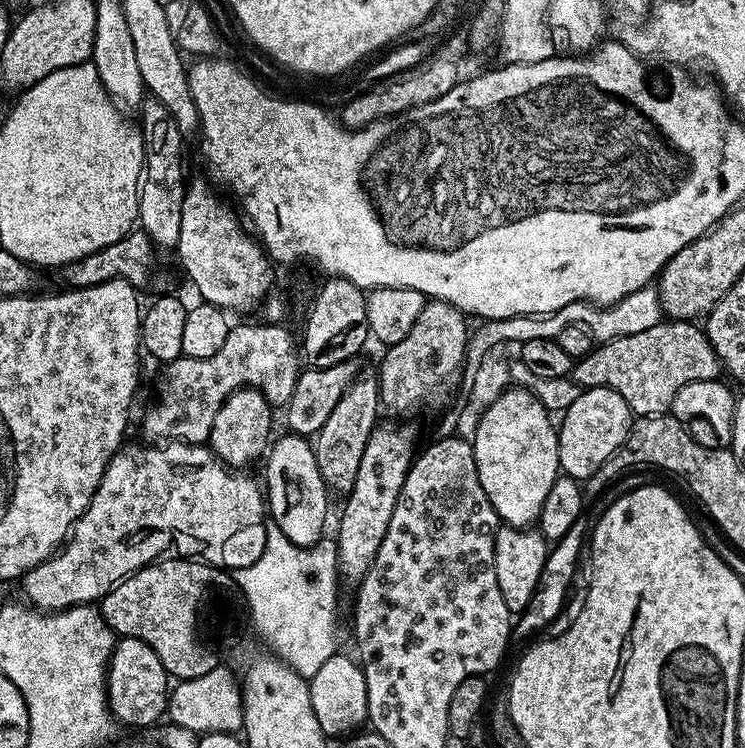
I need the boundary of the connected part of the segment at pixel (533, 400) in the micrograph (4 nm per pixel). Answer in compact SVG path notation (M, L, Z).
M509 386L490 403L470 440L478 478L497 517L509 528L526 528L540 519L542 502L560 471L560 437L554 420L534 393Z

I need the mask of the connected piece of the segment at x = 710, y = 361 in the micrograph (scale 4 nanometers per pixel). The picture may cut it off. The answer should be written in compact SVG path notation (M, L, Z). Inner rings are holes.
M661 319L659 324L642 330L639 334L626 334L626 338L614 338L597 343L590 352L572 365L570 379L581 390L585 388L609 388L614 394L626 398L626 406L636 416L659 416L667 413L674 402L674 394L690 382L720 380L722 365L718 354L708 341L708 333L699 323L691 320Z

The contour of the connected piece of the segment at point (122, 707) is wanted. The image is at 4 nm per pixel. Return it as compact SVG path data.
M126 636L117 639L112 657L108 659L106 695L115 719L121 725L146 728L167 713L170 677L162 662L158 662L158 654L154 654L146 642Z

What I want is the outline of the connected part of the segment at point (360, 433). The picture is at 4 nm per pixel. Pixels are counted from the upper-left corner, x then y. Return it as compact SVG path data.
M361 374L356 381L338 398L334 410L330 410L330 418L322 425L314 437L318 470L329 493L347 494L354 486L354 478L358 478L358 465L362 462L362 454L366 451L366 442L370 442L370 434L378 426L376 415L382 412L380 403L380 381L375 375Z

